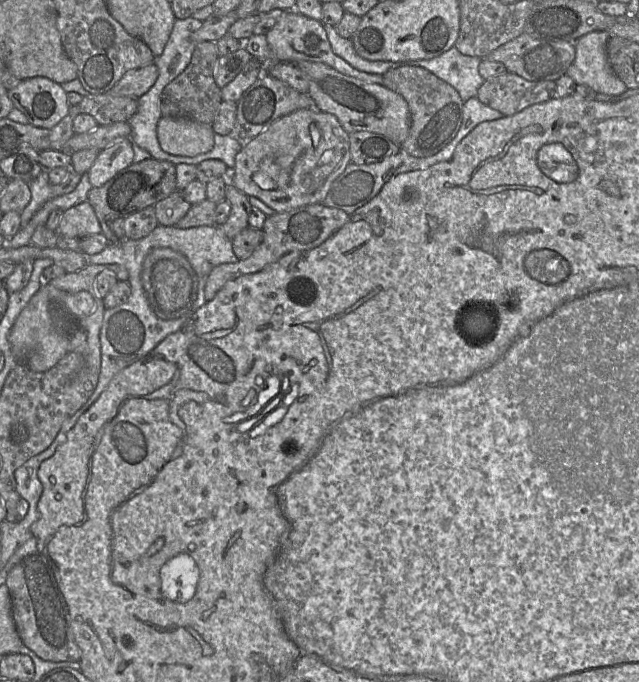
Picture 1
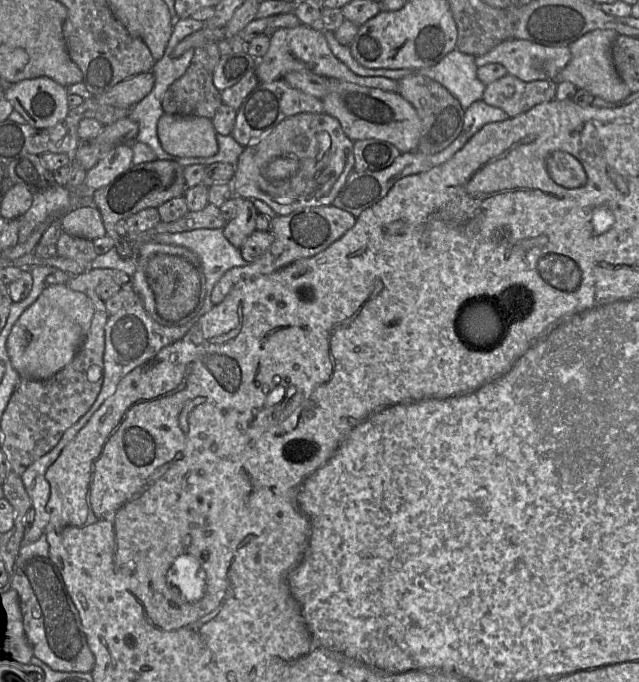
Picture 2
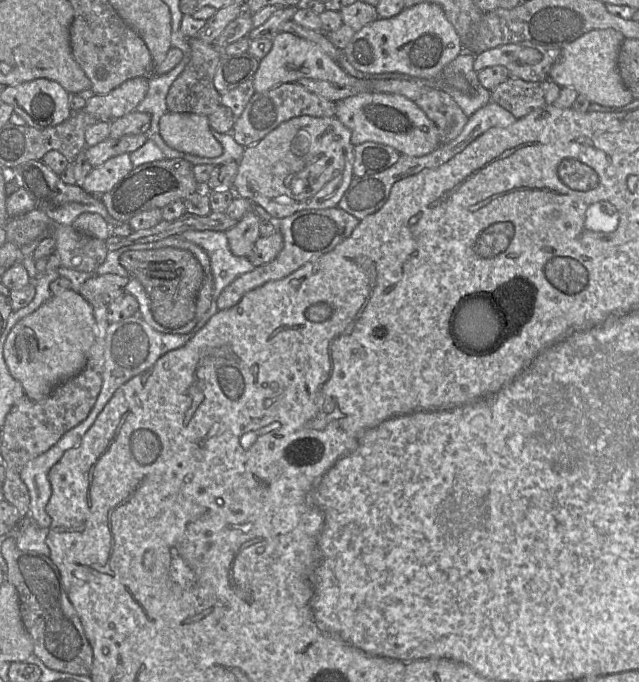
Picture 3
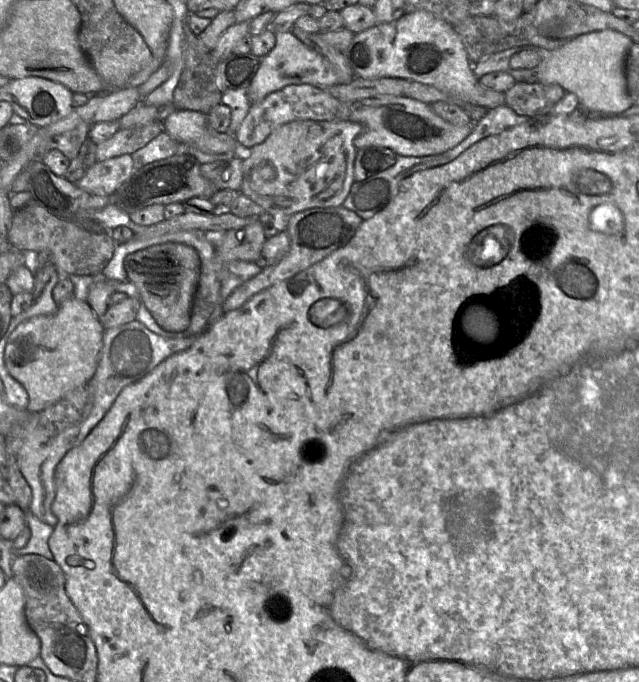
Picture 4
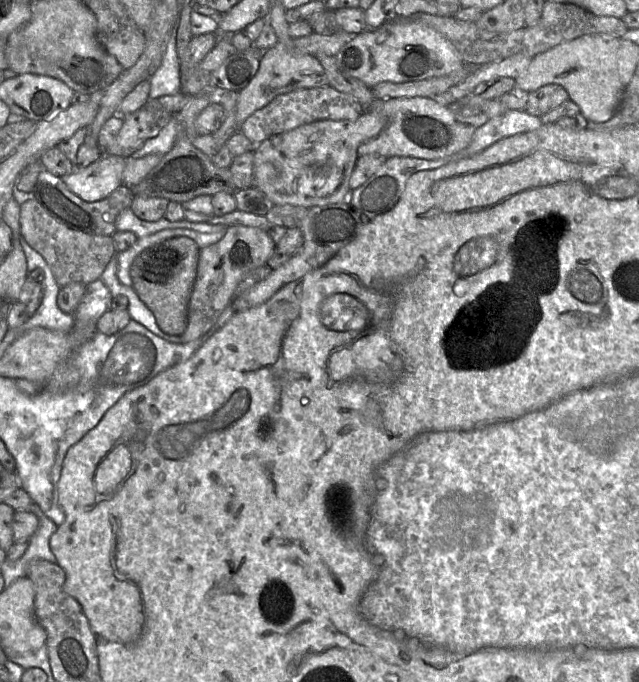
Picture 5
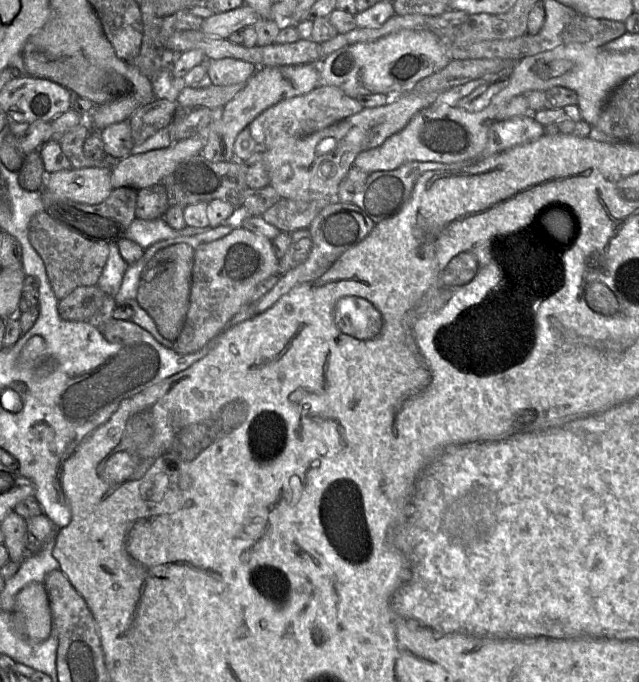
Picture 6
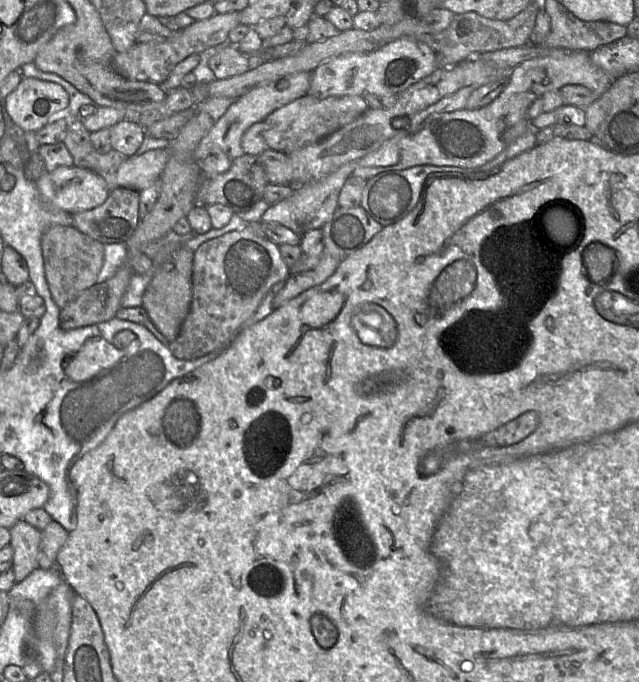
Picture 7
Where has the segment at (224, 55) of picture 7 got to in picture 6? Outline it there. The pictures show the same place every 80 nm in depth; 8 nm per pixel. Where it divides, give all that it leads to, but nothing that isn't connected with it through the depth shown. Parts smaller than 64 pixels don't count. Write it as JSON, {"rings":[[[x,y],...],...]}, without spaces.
{"rings":[[[236,58],[209,60],[208,78],[214,85],[246,83],[257,71],[253,63]]]}

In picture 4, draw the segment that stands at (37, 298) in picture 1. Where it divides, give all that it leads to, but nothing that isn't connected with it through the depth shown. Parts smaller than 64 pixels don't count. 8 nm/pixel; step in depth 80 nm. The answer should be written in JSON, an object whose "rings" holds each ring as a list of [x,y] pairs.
{"rings":[[[74,296],[59,304],[55,314],[31,317],[15,328],[5,346],[4,364],[26,389],[28,411],[41,411],[87,384],[97,369],[104,331],[90,305]]]}

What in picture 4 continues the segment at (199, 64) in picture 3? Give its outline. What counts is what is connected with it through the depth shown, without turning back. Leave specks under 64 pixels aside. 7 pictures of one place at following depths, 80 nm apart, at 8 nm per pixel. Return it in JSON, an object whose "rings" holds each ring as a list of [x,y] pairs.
{"rings":[[[185,21],[184,69],[174,90],[173,105],[176,110],[191,110],[208,114],[213,107],[221,103],[222,92],[216,85],[216,69],[219,60],[199,43],[198,37]]]}

